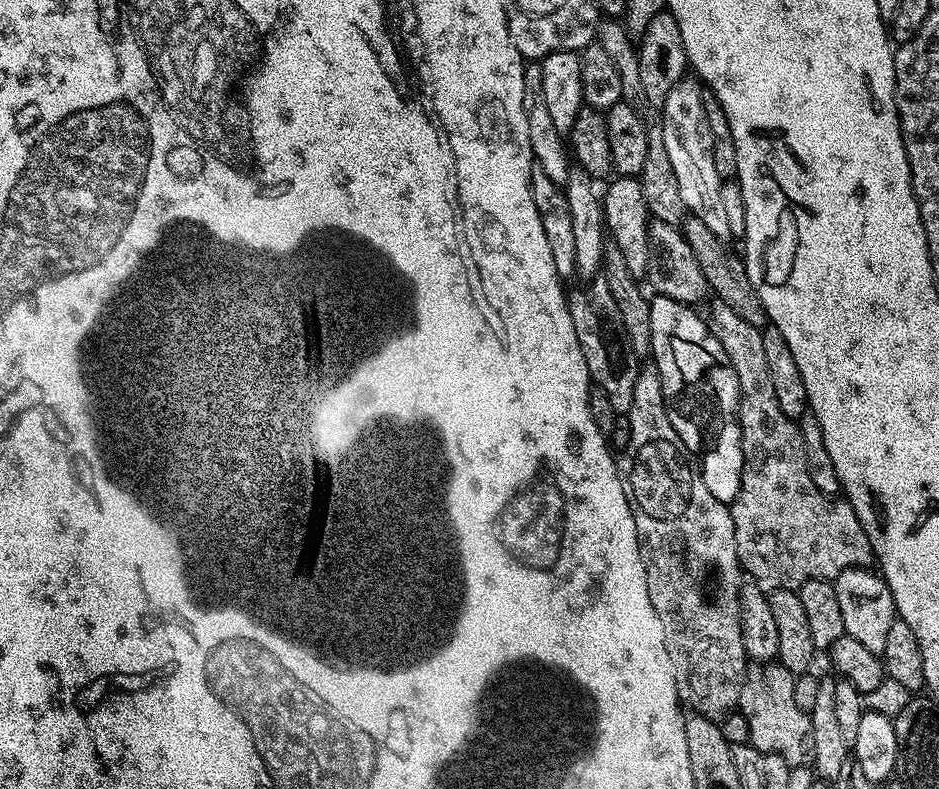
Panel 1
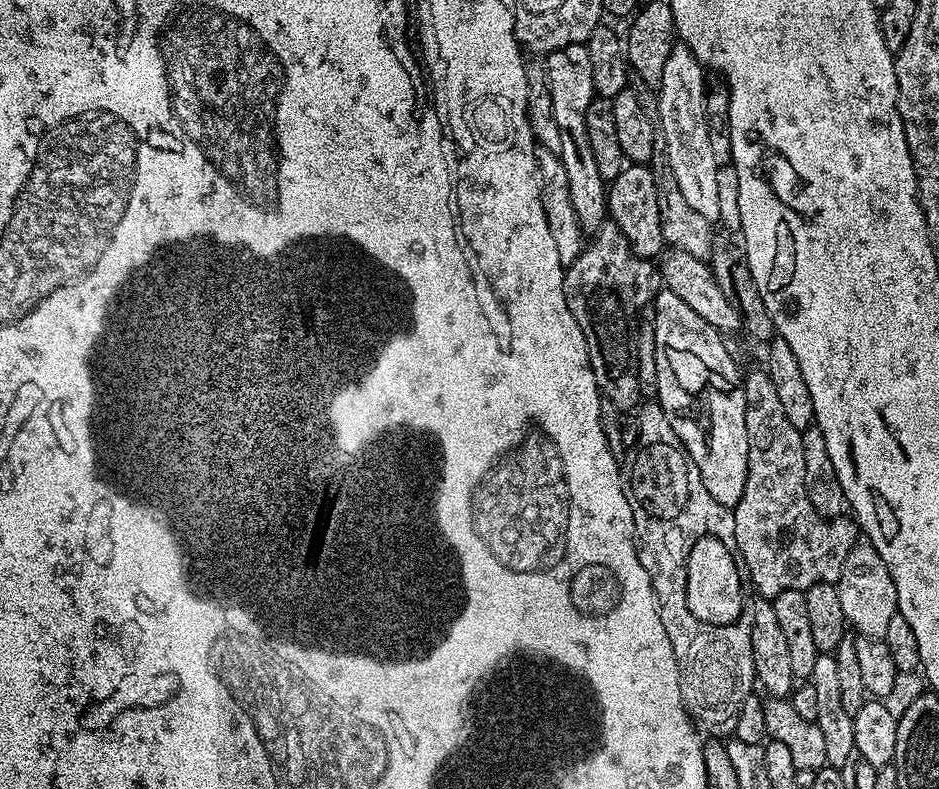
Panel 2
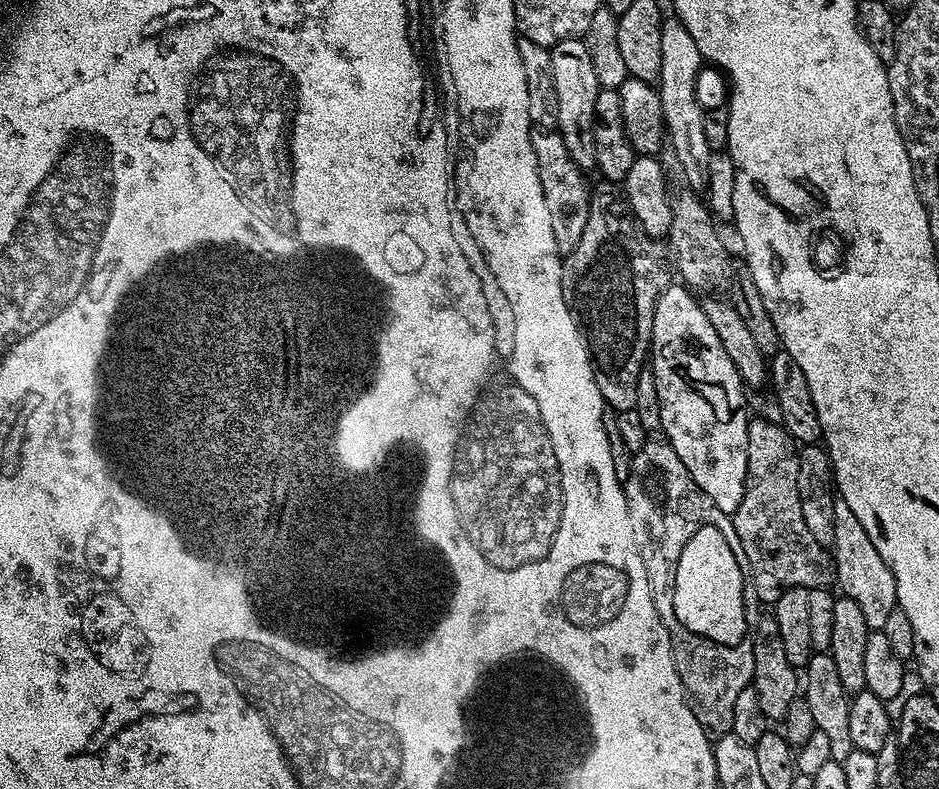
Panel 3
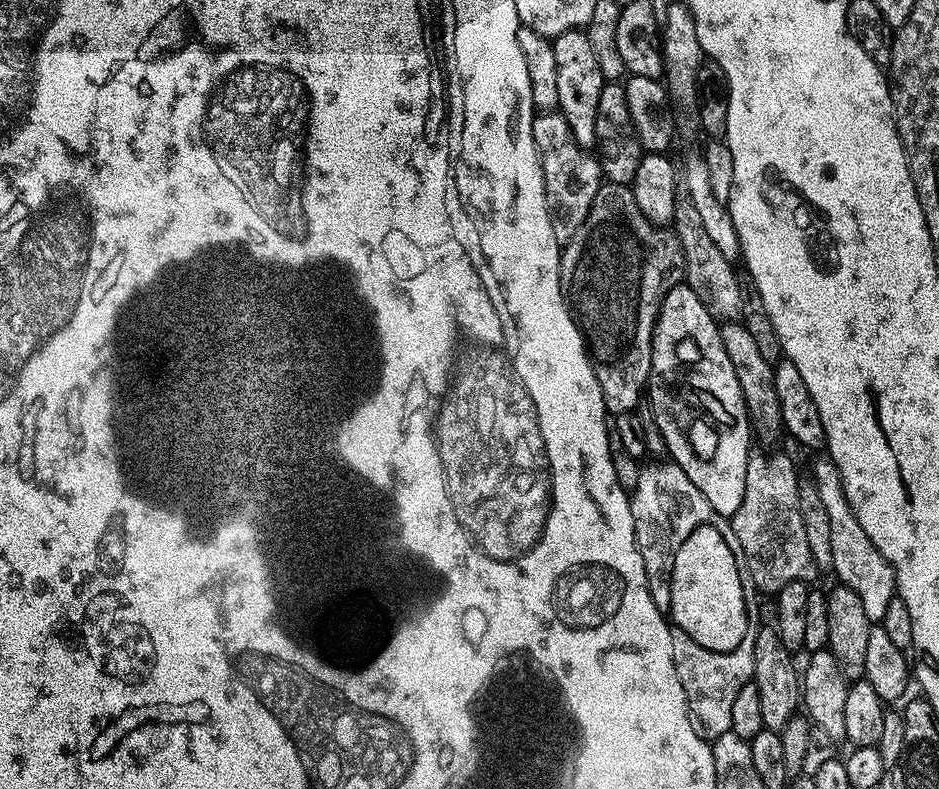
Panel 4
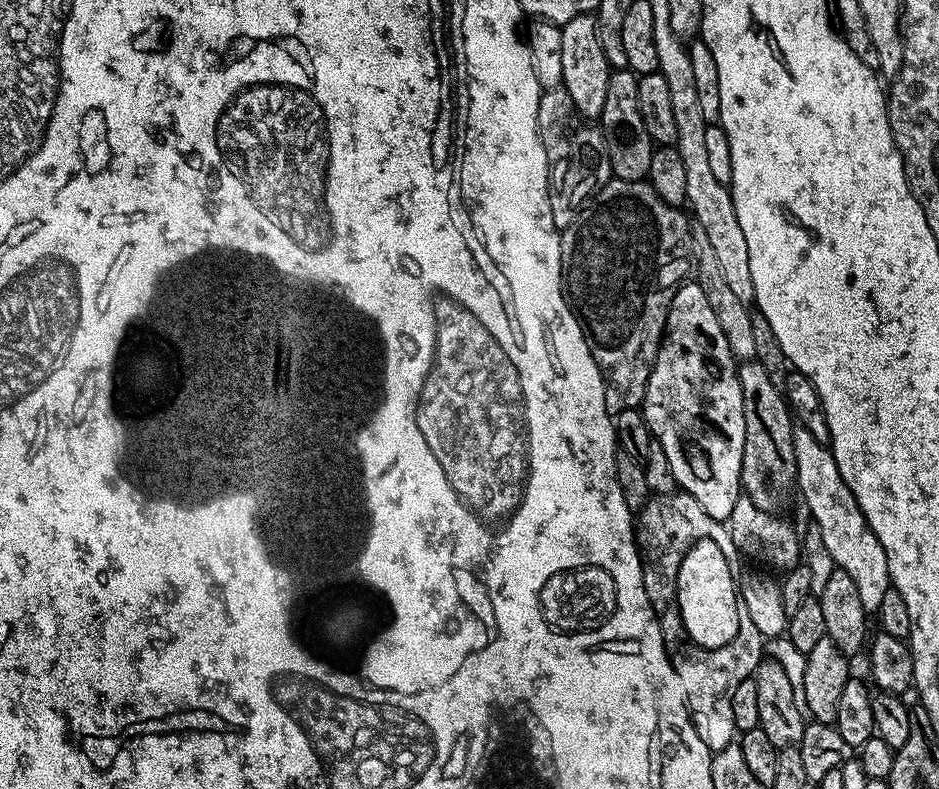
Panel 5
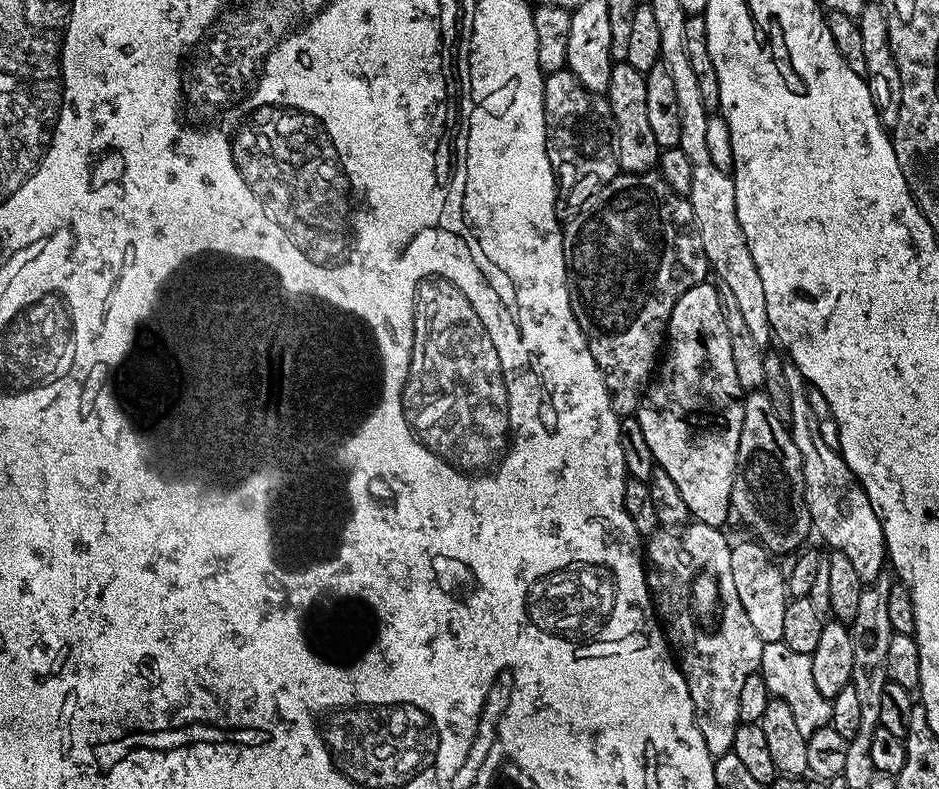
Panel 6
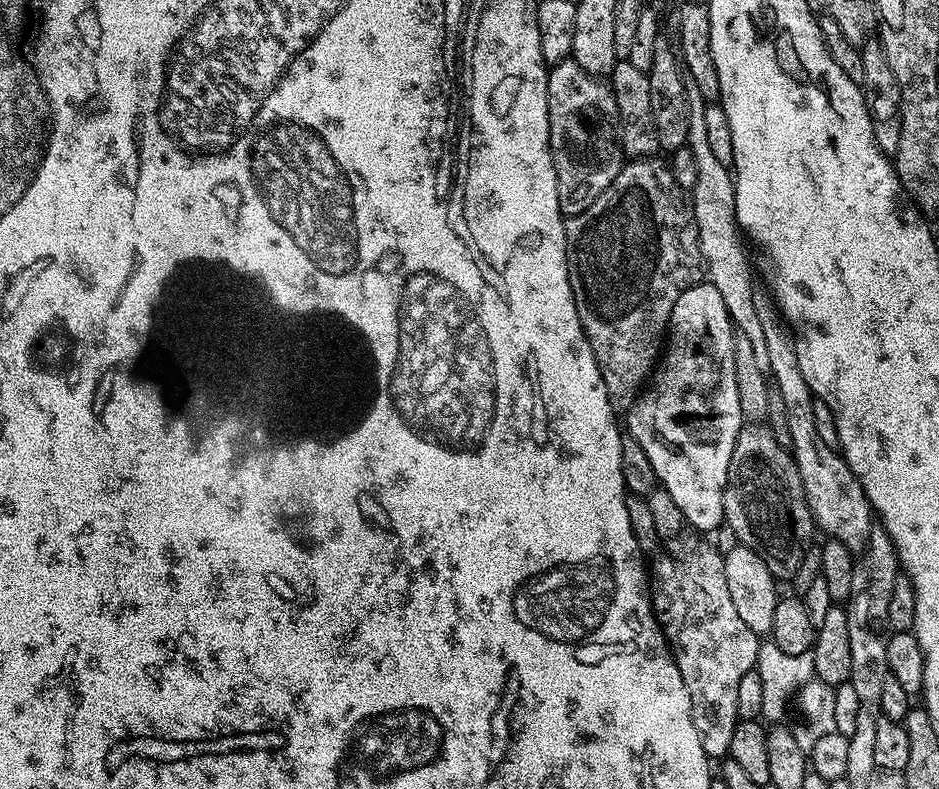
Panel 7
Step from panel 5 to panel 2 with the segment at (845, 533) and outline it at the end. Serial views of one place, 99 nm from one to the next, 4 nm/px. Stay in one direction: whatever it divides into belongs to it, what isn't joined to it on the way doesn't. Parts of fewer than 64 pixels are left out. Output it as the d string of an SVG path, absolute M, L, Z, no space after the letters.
M857 542L854 550L850 550L836 589L838 598L842 601L845 621L851 627L853 624L859 635L883 640L886 629L890 626L890 618L898 615L898 594L894 590L894 578L890 578L890 570L886 570L886 562L882 562L878 550L874 550L872 544Z

